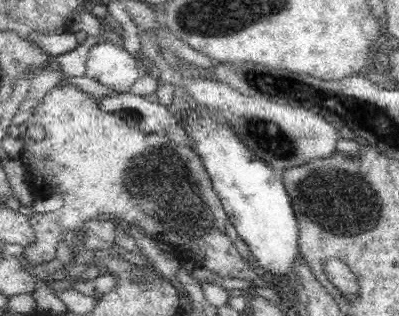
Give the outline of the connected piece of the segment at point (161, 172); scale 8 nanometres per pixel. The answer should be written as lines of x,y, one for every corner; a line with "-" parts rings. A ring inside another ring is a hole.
74,86
52,88
37,105
35,114
24,123
22,129
17,130
16,136
24,144
22,160
26,171
33,176
29,190
34,197
46,198
63,193
65,199
59,209
44,215
25,210
37,240
24,250
28,261
36,265
52,262
57,259
57,247
66,240
67,234
84,237
85,222
108,221
108,218
116,217
144,232
153,241
171,244
174,248
184,248
183,251
180,250
180,256
194,261
197,267
210,269
220,277
240,279
253,283
254,286
276,290
277,285
273,283
273,279
255,273
252,264
240,257
235,245
226,236
228,218
222,202
212,190
212,182
202,166
200,156
190,146
172,141
165,133
146,135
145,132
130,127
122,118
98,110
94,106
94,97
-
31,123
44,127
45,135
42,140
33,141
26,132
26,126
-
199,256
204,258
202,263
198,260

